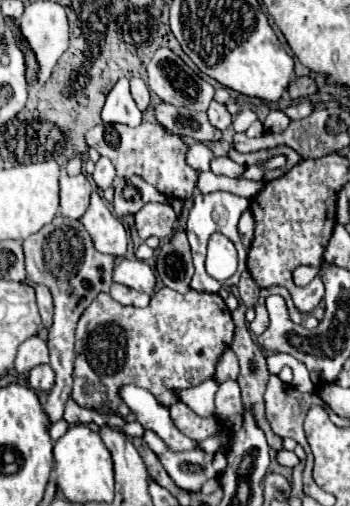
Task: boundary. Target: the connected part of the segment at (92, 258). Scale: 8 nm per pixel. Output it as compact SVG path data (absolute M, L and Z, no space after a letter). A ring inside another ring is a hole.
M56 215L52 223L42 227L38 233L24 241L26 271L32 283L42 283L52 291L54 297L54 325L48 331L50 367L56 373L56 383L48 395L44 411L52 423L62 419L64 403L72 389L72 365L74 365L74 333L76 323L84 309L96 299L98 293L110 291L114 257L102 255L94 249L92 239L80 221Z

